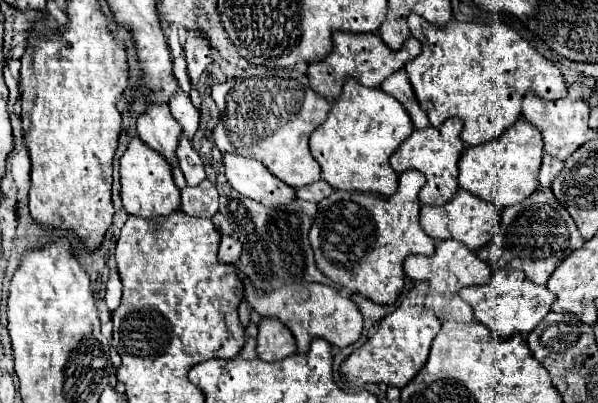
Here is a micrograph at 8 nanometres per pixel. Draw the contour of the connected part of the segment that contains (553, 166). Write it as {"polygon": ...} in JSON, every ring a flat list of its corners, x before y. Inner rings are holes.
{"polygon":[[545,154,543,156,543,164,541,164,541,172,539,172,539,186,549,188,551,182,557,178,557,174,563,170,563,162]]}

